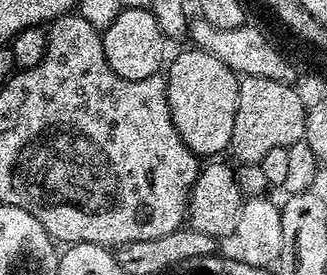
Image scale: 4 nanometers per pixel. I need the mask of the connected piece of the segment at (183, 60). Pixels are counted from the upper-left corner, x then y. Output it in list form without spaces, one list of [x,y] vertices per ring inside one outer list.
[[[188,46],[185,52],[180,52],[172,60],[172,65],[166,71],[168,82],[168,105],[174,126],[186,142],[186,146],[198,158],[216,158],[221,155],[220,151],[227,149],[232,142],[234,134],[234,114],[238,110],[238,90],[240,89],[240,80],[237,73],[226,66],[214,54],[203,52],[201,48]]]

